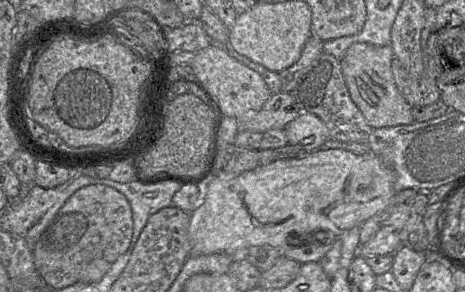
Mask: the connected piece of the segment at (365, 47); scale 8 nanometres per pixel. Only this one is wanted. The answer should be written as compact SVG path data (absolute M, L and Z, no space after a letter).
M353 43L340 60L350 98L372 129L414 123L412 107L398 91L394 82L391 70L393 57L393 49L390 45Z

